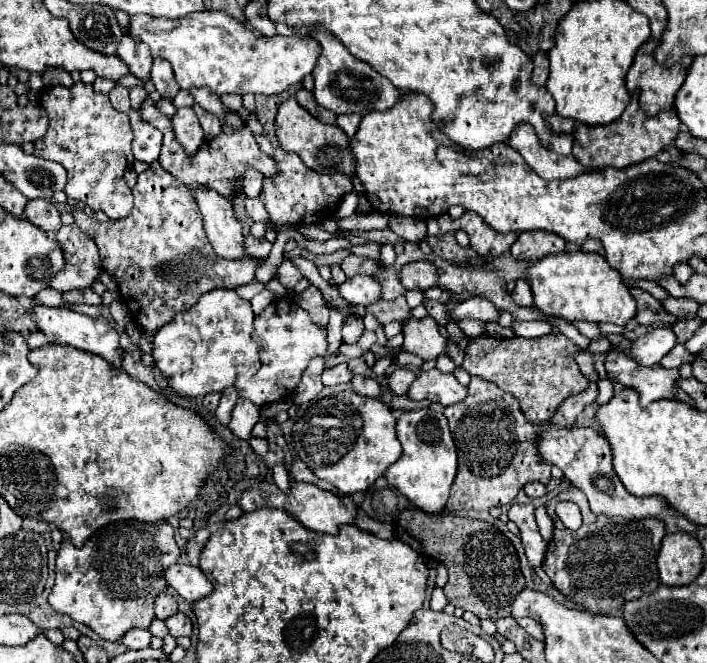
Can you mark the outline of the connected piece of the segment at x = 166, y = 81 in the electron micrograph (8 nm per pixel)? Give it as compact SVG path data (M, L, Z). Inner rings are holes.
M153 60L153 68L151 68L151 80L157 88L157 92L167 98L167 100L173 100L179 92L179 86L173 78L173 72L171 72L171 64L167 64L167 60Z

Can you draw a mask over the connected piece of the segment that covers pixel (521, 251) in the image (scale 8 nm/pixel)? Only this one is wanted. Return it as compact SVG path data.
M521 232L515 244L511 246L511 254L517 260L533 262L541 260L547 254L557 254L565 250L565 240L555 236L553 232Z

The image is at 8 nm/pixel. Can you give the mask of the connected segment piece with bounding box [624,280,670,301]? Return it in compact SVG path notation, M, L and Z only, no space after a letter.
M628 280L624 281L628 287L637 287L644 291L649 292L654 298L656 298L659 301L665 300L665 298L669 298L669 294L663 290L659 285L657 285L653 281L647 281L647 280Z

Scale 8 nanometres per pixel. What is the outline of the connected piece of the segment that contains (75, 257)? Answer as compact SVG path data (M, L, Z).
M71 224L59 228L57 242L65 254L67 268L51 280L51 286L59 292L91 286L101 272L99 252L91 236L87 236L75 224Z

